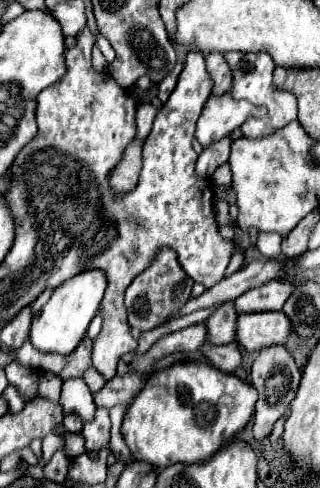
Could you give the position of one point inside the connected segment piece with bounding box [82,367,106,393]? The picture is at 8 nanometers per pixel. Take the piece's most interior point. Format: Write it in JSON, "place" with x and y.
{"place":[94,380]}

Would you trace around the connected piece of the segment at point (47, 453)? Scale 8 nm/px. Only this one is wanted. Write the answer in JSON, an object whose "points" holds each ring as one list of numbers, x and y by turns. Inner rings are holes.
{"points":[[50,433,50,435,46,435,46,437,42,439,42,457,44,457,44,461,50,461,56,451,64,451,64,455,66,455,64,437]]}

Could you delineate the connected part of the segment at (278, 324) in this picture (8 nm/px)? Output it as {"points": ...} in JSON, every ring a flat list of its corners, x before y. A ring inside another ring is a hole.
{"points":[[282,311,242,313,236,319,236,341,246,351,260,351,268,345,286,345,290,333,290,321]]}

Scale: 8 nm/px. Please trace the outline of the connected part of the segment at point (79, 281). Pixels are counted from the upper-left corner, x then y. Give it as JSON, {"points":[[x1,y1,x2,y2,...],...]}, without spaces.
{"points":[[96,269,82,271,80,275,74,275,72,279,66,279,62,285,58,285,52,297,48,299,48,303,42,307,42,311,32,319,30,341,34,343,34,347,48,353,70,355,78,347,78,343,86,335,90,321,98,313,106,285,108,281,104,271,96,271]]}

